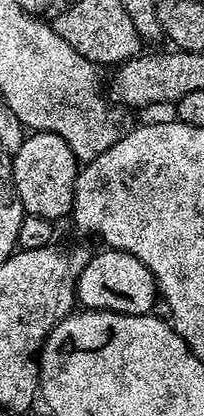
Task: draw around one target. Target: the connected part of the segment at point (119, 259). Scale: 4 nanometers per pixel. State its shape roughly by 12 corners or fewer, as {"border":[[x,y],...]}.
{"border":[[96,251],[81,270],[83,308],[145,316],[153,274],[133,254]]}

